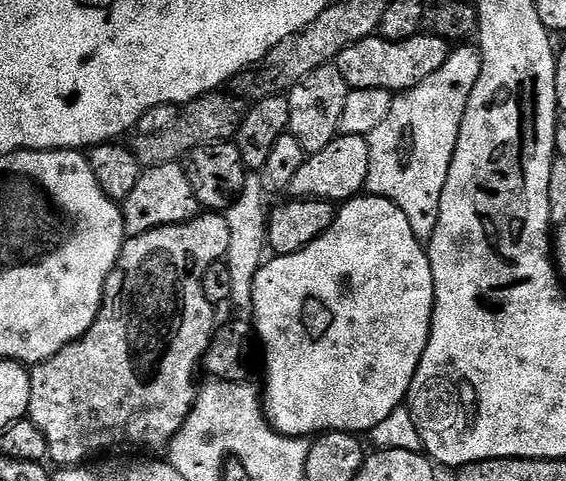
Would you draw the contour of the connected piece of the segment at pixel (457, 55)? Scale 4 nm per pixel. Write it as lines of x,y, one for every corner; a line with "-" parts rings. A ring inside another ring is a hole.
459,46
448,51
445,66
437,70
437,74
429,74
425,82
413,86
408,92
400,92
392,99
391,109
386,118
366,137
369,142
369,178
366,191
372,196
380,196
397,206
405,218
409,218
409,226
413,226
413,234
424,242
433,238
433,230
439,225
441,210
441,190
445,190
445,178
449,178
449,166
453,162
453,150
457,146
457,134
461,130
461,118
465,114
465,106
469,102
469,94
473,94
473,86
477,78
481,78
483,58
478,47

